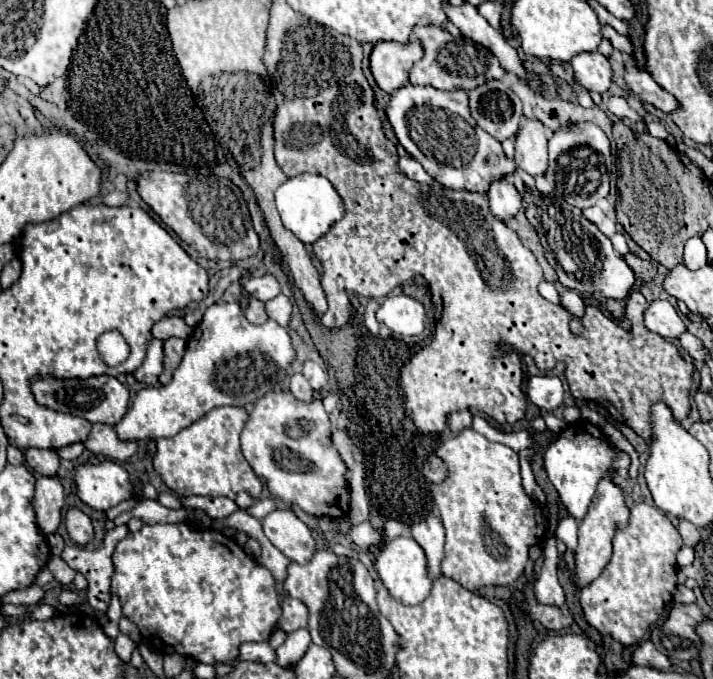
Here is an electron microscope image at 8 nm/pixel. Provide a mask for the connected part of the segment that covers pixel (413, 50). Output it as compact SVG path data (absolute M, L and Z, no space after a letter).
M378 41L370 55L370 69L386 93L408 85L408 73L416 61L424 55L420 41L396 43L396 41Z

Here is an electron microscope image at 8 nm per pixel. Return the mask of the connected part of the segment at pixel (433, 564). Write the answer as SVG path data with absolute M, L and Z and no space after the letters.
M430 511L420 523L412 525L412 537L426 551L430 575L440 577L440 563L444 557L444 525L436 511Z

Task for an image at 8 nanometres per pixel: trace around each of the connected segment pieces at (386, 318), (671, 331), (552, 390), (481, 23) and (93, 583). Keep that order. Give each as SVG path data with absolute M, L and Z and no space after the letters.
M392 295L380 305L376 317L382 325L400 335L420 335L424 331L426 311L424 305L408 295Z
M652 301L644 315L644 323L664 339L678 339L686 331L684 321L668 301Z
M530 377L526 383L526 395L544 411L556 411L564 403L564 387L558 377Z
M442 1L442 9L446 13L446 17L470 39L476 39L476 43L488 47L502 63L502 67L522 79L528 79L528 71L522 67L516 49L512 49L504 35L500 31L496 31L480 13L478 7L470 5L468 1L464 1L462 5L450 5L448 1Z
M126 525L114 527L106 533L100 549L88 551L84 547L64 547L62 559L88 579L88 605L96 613L104 613L110 605L110 579L114 573L112 553L116 543L126 537Z

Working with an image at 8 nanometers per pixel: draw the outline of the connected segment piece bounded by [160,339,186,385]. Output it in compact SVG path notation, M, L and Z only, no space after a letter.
M166 339L164 341L164 371L160 375L160 383L166 385L172 379L174 369L178 367L178 363L184 357L184 349L186 341L184 339Z

